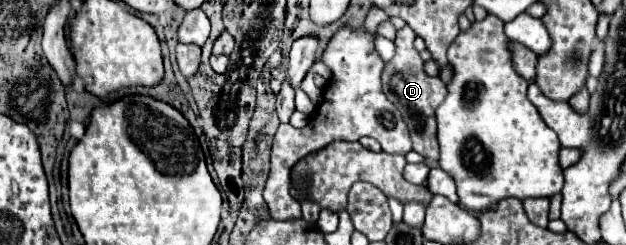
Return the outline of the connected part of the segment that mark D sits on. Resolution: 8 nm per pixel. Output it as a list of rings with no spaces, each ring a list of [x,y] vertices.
[[[404,26],[396,36],[396,56],[386,62],[382,72],[382,88],[386,98],[402,112],[412,138],[412,150],[422,154],[428,162],[438,162],[438,140],[436,140],[436,108],[444,102],[448,90],[440,78],[432,78],[424,72],[424,60],[414,48],[414,30]]]

